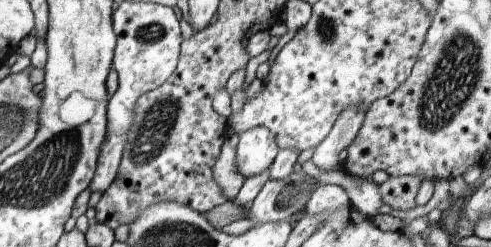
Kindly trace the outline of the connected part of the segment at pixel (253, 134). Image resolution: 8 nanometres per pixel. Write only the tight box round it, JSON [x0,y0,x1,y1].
[237,126,280,178]

